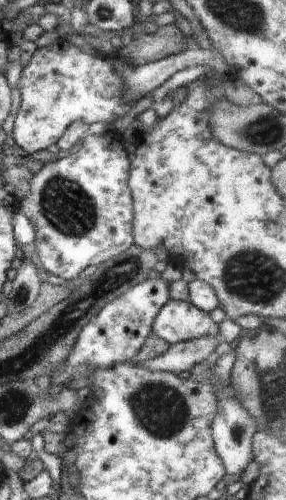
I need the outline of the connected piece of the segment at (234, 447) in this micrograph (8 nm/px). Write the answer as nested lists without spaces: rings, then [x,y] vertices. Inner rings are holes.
[[[224,386],[222,390],[217,390],[219,413],[214,417],[211,424],[212,440],[214,442],[216,454],[222,460],[225,474],[231,474],[237,478],[254,460],[252,454],[252,438],[258,429],[258,425],[254,422],[248,410],[244,410],[244,406],[238,402],[238,398],[234,398],[231,386]]]

